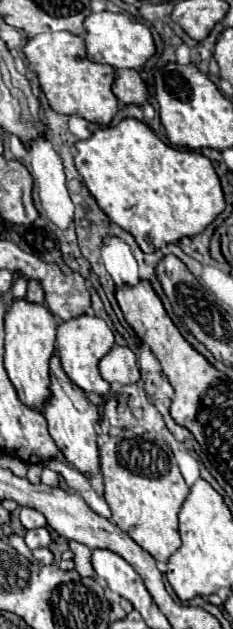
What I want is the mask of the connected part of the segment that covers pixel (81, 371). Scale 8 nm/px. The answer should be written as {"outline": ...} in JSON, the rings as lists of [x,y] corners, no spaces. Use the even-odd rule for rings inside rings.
{"outline":[[[82,314],[80,318],[66,320],[58,326],[56,332],[56,354],[60,358],[60,364],[68,378],[80,386],[84,392],[96,392],[100,396],[106,396],[110,392],[110,384],[100,376],[98,372],[98,362],[100,358],[114,346],[114,336],[110,328],[106,326],[104,320],[96,316],[86,316]]]}

